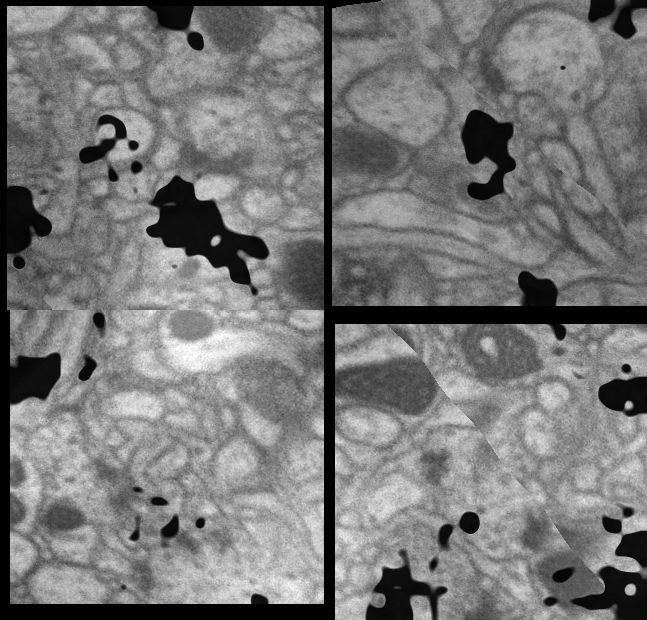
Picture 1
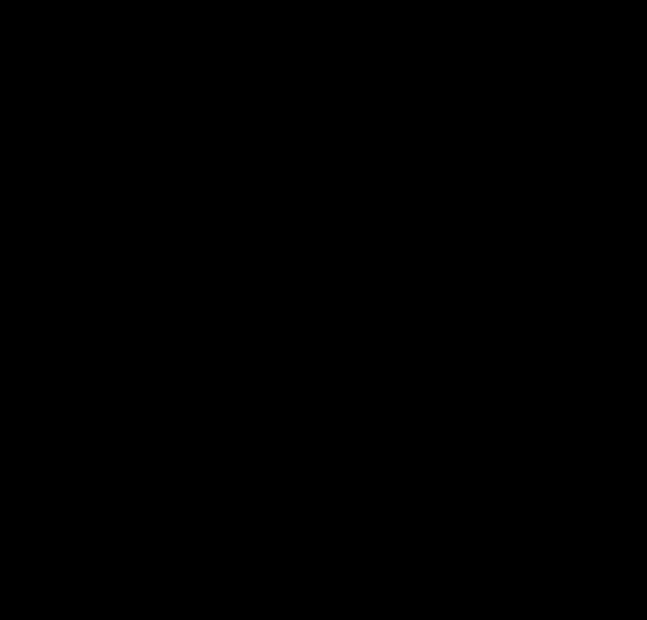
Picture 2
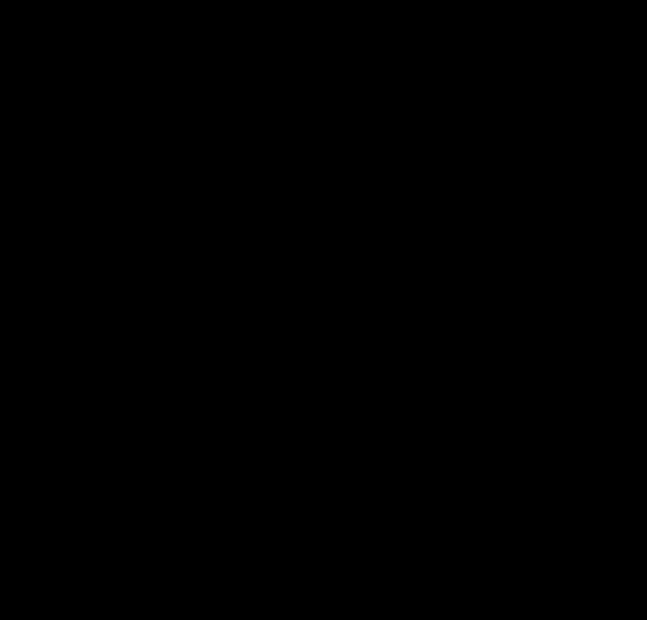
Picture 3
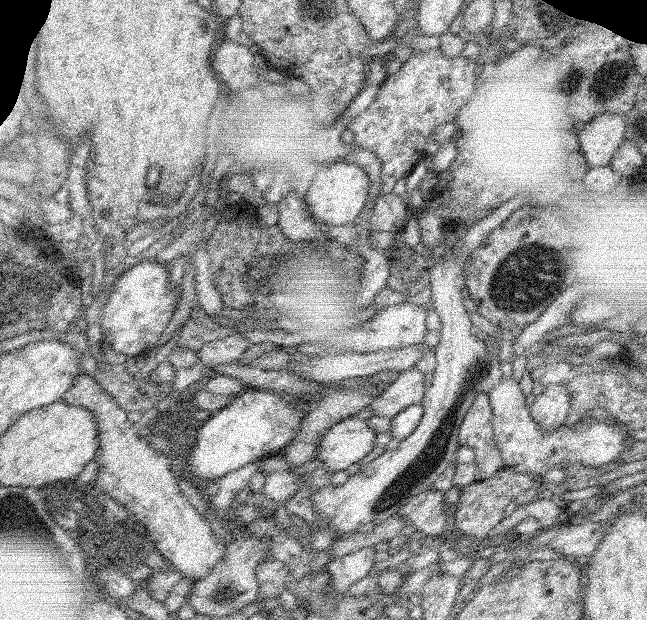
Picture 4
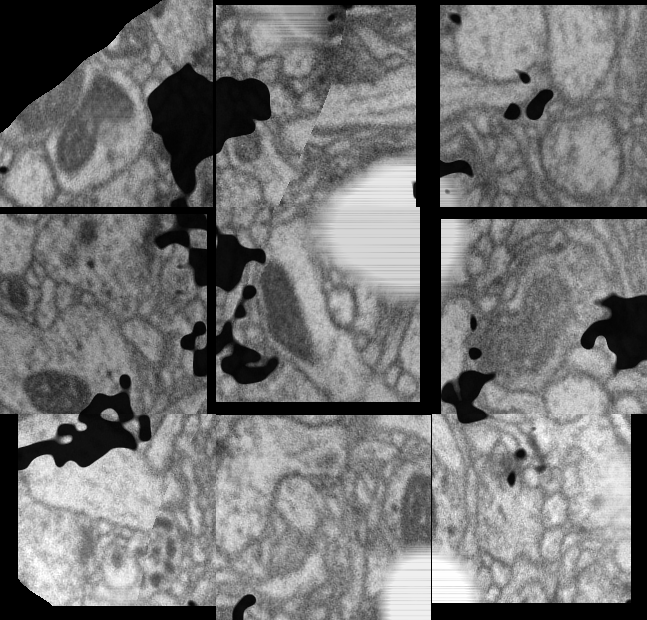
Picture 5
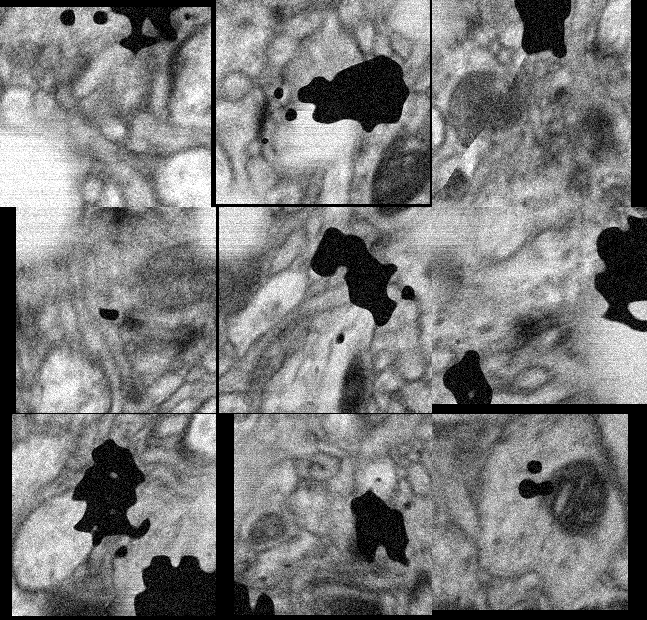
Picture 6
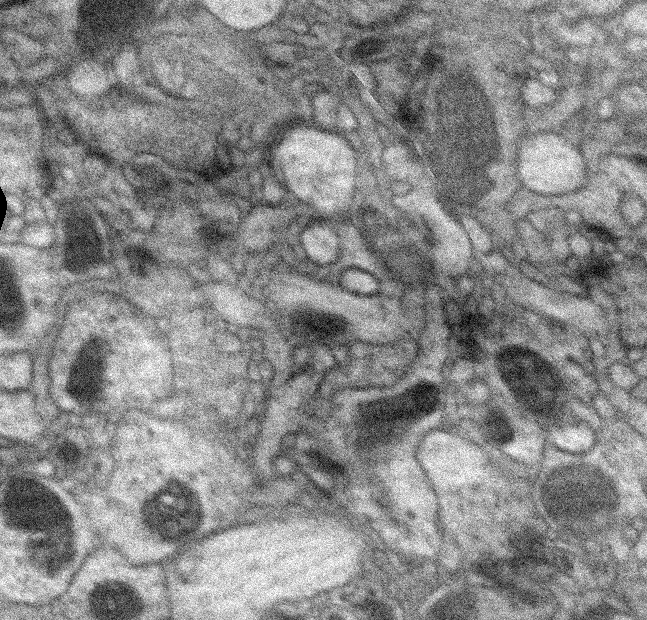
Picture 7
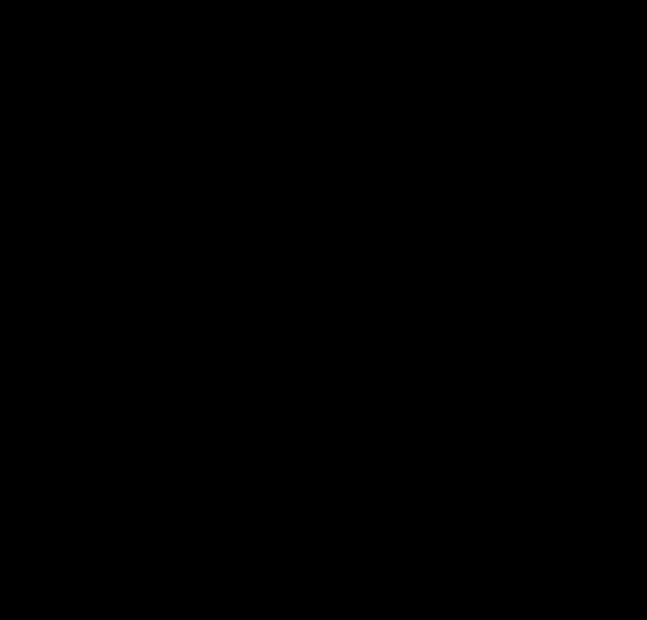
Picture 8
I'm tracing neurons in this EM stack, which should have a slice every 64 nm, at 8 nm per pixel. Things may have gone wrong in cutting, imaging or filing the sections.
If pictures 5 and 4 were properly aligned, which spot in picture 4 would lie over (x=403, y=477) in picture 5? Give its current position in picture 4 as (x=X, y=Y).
(x=498, y=317)

